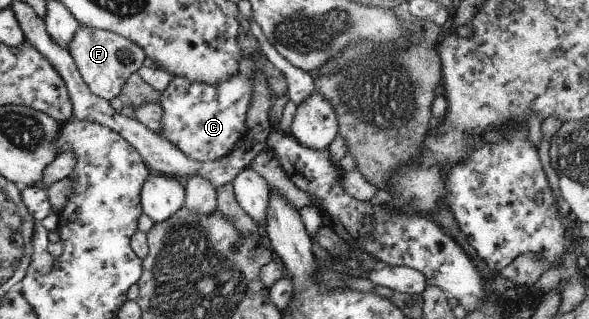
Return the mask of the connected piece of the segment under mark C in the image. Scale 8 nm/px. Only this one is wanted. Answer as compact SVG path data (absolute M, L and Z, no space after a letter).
M237 73L217 85L187 81L172 77L167 87L159 92L161 129L157 135L177 147L192 161L215 161L233 151L245 131L245 115L251 101L251 81Z

